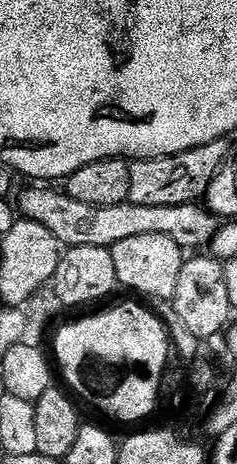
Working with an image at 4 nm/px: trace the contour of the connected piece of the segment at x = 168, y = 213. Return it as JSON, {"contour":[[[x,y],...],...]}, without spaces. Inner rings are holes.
{"contour":[[[30,186],[17,193],[16,208],[25,219],[32,222],[40,222],[52,234],[56,234],[59,244],[66,248],[76,246],[100,246],[111,248],[116,242],[124,242],[124,238],[136,238],[140,234],[164,234],[170,236],[172,242],[176,242],[183,250],[202,250],[213,240],[220,227],[219,217],[215,216],[209,208],[201,203],[181,204],[180,206],[136,206],[129,202],[120,206],[92,206],[89,202],[79,202],[72,198],[64,190],[56,189],[54,186]]]}

